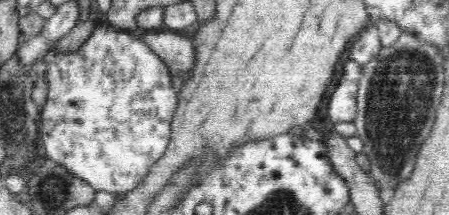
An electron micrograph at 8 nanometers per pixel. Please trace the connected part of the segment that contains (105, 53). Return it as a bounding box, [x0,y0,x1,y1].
[39,26,178,195]

